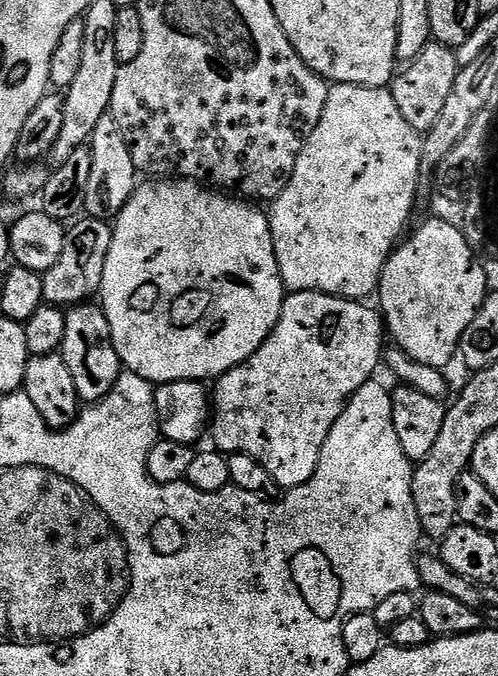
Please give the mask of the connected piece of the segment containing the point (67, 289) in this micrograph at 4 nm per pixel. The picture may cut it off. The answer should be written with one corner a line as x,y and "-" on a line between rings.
77,219
71,225
73,228
65,231
62,256
54,262
54,266
50,266
48,272
43,273
45,305
68,310
73,305
91,301
100,291
102,270
106,266
106,254
112,241
112,224
106,220
83,219

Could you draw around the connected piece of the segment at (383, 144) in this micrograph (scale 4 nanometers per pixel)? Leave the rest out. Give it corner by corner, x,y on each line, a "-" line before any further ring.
338,84
329,87
326,110
322,110
322,118
318,126
314,126
310,138
302,146
290,182
286,182
282,194
278,194
276,199
271,201
268,212
268,225
274,238
274,254
278,258
278,270
282,274
282,282
289,293
324,292
327,296
340,296
343,300
363,301
368,298
364,296
370,295
371,292
373,295
379,289
380,275
384,273
384,267
392,254
392,249
396,247
409,227
408,219
411,218
412,207
416,204
416,187
422,183
420,159
423,145
421,133
416,132
414,126
409,126
406,118
402,118
398,106
394,106
394,98
388,88
367,88
357,84

